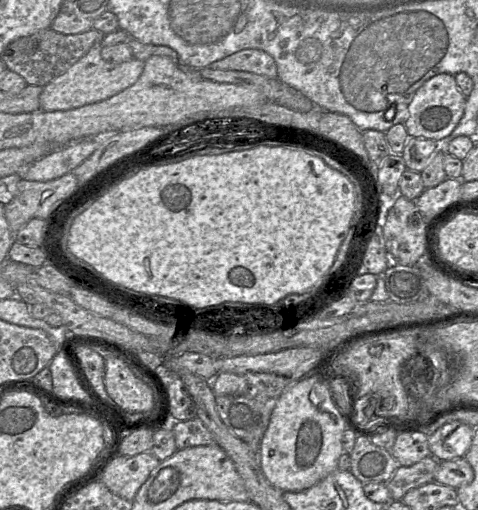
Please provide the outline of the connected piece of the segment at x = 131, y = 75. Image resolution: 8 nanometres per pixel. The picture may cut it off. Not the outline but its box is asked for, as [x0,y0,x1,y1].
[40,43,144,111]

